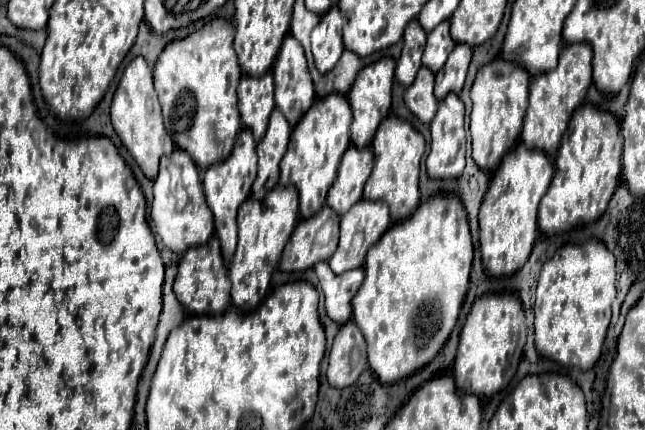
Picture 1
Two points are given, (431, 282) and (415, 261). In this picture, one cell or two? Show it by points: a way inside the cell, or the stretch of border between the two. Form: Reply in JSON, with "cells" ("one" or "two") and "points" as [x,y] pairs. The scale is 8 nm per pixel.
{"cells":"one","points":[[426,271]]}

